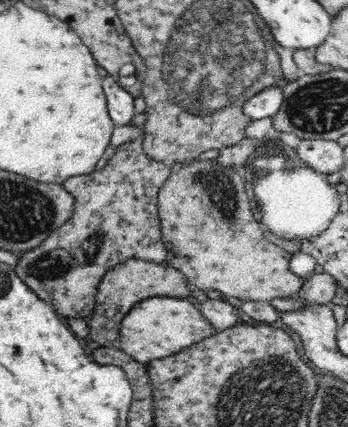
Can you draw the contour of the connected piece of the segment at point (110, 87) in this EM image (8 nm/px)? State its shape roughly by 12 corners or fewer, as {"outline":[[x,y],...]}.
{"outline":[[110,74],[102,78],[110,117],[118,125],[133,119],[134,98]]}

